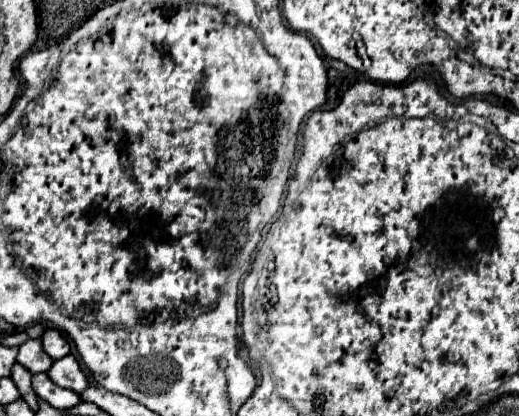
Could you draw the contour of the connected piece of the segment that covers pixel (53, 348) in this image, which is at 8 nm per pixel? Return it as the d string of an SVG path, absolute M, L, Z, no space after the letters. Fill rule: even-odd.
M46 328L40 340L42 340L44 352L46 352L52 360L58 360L58 358L64 358L64 356L70 354L70 346L68 346L66 338L64 338L56 328Z

